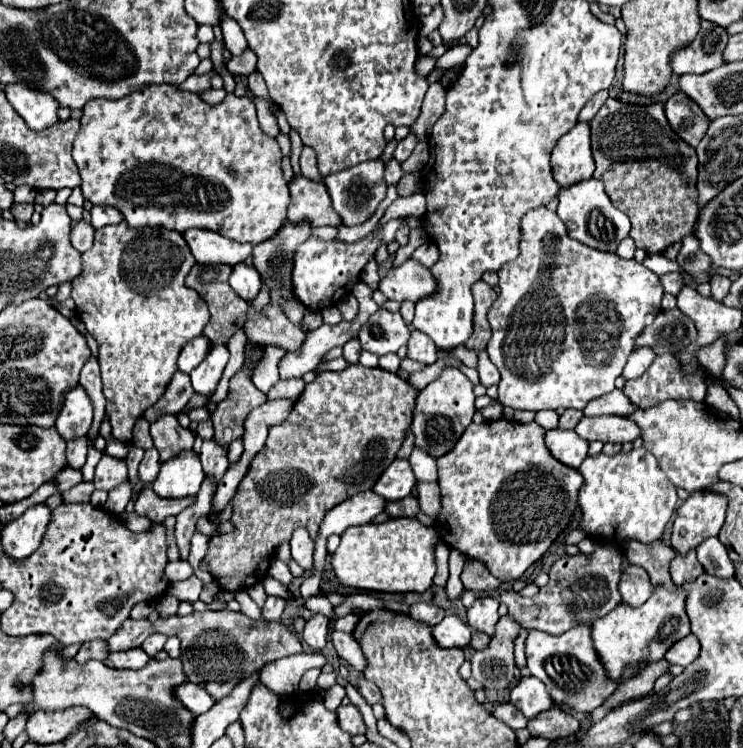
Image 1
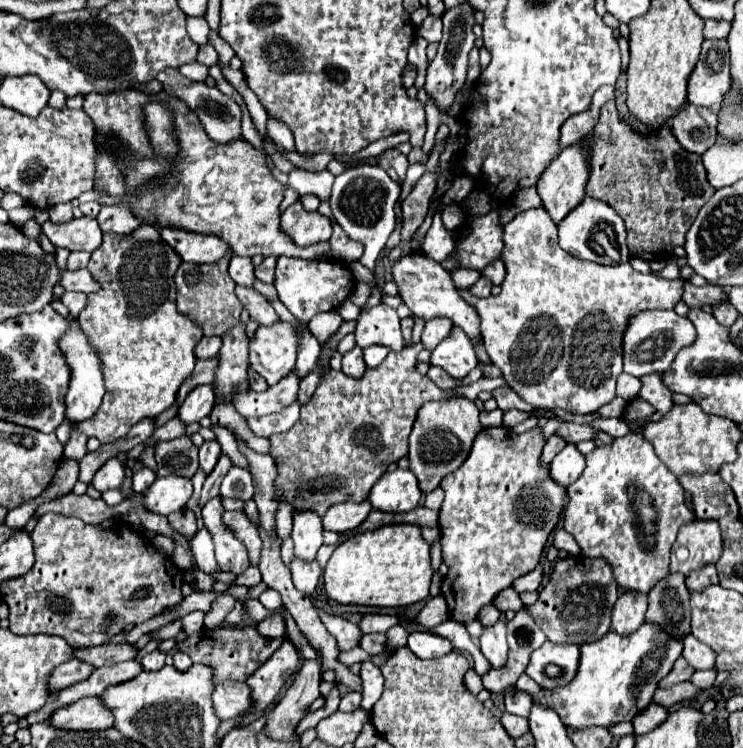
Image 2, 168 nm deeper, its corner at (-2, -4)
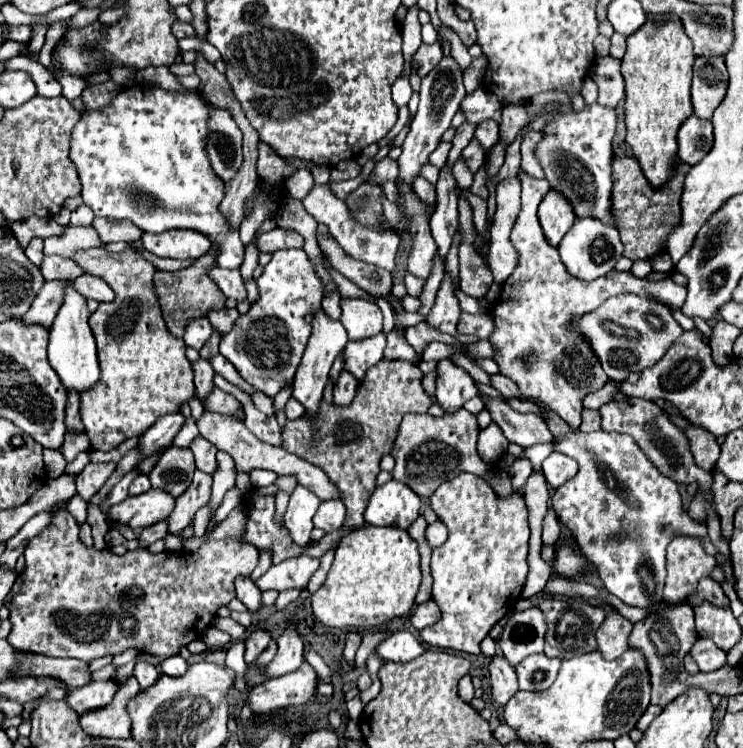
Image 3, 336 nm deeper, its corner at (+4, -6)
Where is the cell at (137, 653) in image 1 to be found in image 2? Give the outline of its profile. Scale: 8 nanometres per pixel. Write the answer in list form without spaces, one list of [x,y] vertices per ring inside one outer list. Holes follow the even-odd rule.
[[[133,659],[125,661],[125,663],[95,669],[89,679],[61,689],[59,695],[49,695],[47,703],[39,711],[33,711],[27,715],[27,721],[29,721],[29,725],[33,725],[33,723],[49,719],[57,709],[63,709],[65,705],[71,705],[73,701],[79,701],[85,697],[99,697],[107,687],[131,681],[133,677],[137,677],[137,673],[141,673],[141,669],[143,669],[141,663],[137,663]]]

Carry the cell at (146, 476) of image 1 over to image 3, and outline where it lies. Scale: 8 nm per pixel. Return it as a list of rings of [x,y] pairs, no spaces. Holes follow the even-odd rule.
[[[137,475],[137,477],[133,479],[133,483],[129,485],[129,495],[141,495],[141,493],[145,493],[147,489],[151,489],[151,483],[149,483],[147,475]]]

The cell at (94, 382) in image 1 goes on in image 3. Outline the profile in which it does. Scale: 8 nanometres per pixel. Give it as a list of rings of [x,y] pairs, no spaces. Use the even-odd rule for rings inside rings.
[[[91,449],[81,451],[81,453],[77,455],[77,459],[75,459],[71,465],[65,467],[65,473],[79,473],[79,471],[89,463],[89,461],[91,461]]]

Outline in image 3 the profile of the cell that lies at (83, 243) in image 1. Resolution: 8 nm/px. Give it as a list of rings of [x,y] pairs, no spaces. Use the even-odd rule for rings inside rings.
[[[53,279],[47,281],[41,289],[41,293],[35,297],[35,303],[31,305],[29,313],[23,315],[25,323],[41,323],[49,327],[59,311],[59,305],[63,305],[63,295],[65,295],[65,285],[67,279]]]

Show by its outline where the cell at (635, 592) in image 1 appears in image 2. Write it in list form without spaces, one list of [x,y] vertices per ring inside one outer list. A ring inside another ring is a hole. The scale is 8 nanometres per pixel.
[[[625,591],[617,599],[613,611],[611,611],[611,629],[619,635],[629,635],[639,629],[639,625],[645,621],[647,611],[647,595],[637,591]]]

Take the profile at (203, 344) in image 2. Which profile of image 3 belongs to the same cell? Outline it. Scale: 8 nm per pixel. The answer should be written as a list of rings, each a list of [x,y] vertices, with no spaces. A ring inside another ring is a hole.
[[[195,319],[193,323],[187,323],[187,331],[183,335],[185,343],[197,351],[203,349],[203,345],[209,341],[213,333],[213,327],[211,323],[207,323],[207,319]]]

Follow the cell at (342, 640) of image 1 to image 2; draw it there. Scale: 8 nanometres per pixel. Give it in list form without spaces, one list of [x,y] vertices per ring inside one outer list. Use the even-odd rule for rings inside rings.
[[[363,663],[361,665],[361,679],[363,679],[363,701],[361,701],[361,709],[369,711],[375,701],[381,697],[383,693],[383,675],[381,669],[373,663]]]

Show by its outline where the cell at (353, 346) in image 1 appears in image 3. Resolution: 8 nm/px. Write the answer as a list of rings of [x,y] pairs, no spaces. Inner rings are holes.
[[[343,369],[341,375],[339,375],[339,379],[337,379],[337,383],[335,383],[335,389],[333,389],[333,395],[335,395],[333,401],[339,403],[339,405],[351,403],[351,399],[357,393],[357,385],[359,385],[359,381],[355,379],[355,375],[351,371]]]

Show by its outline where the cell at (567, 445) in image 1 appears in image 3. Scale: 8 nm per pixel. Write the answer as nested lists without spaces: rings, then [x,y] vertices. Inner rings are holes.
[[[551,453],[543,461],[543,473],[547,477],[547,483],[557,489],[577,473],[577,461],[563,453]]]

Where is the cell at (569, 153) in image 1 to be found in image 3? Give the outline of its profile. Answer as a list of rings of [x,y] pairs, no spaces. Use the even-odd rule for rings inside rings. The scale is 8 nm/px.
[[[549,189],[545,193],[545,197],[539,205],[537,217],[541,221],[543,233],[547,233],[547,241],[551,245],[557,245],[559,239],[563,239],[563,235],[569,231],[571,223],[575,221],[571,203],[557,189]]]

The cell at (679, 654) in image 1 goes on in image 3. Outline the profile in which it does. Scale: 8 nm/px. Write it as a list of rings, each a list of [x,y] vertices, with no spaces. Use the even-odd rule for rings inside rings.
[[[697,639],[697,643],[691,647],[689,655],[693,657],[693,661],[699,665],[699,669],[703,673],[717,671],[725,665],[725,653],[719,647],[715,647],[715,643],[711,643],[711,639]]]

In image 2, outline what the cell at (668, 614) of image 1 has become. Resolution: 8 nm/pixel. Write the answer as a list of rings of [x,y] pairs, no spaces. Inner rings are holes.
[[[645,621],[633,635],[619,637],[615,631],[609,631],[595,643],[581,647],[577,677],[569,685],[557,689],[539,687],[527,675],[521,675],[515,683],[517,691],[531,695],[533,703],[541,703],[561,717],[563,725],[581,731],[589,727],[611,727],[621,721],[631,721],[639,715],[651,701],[653,693],[663,677],[671,671],[675,659],[681,655],[683,641],[675,641],[661,625]]]

